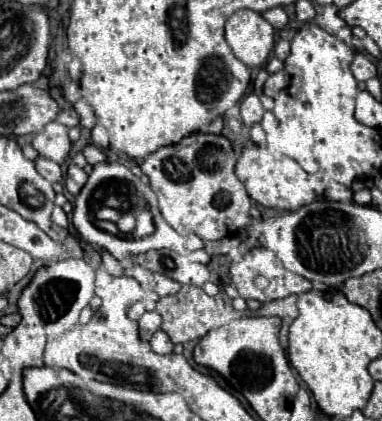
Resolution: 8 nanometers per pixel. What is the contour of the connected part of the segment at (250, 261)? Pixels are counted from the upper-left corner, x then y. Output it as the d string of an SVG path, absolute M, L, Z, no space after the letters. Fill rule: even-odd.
M254 247L242 257L242 261L232 263L230 265L230 279L244 299L256 299L260 303L284 299L288 295L300 295L300 293L306 293L306 291L312 289L312 283L308 279L300 277L298 273L292 273L292 271L284 269L280 265L280 259L264 247Z

